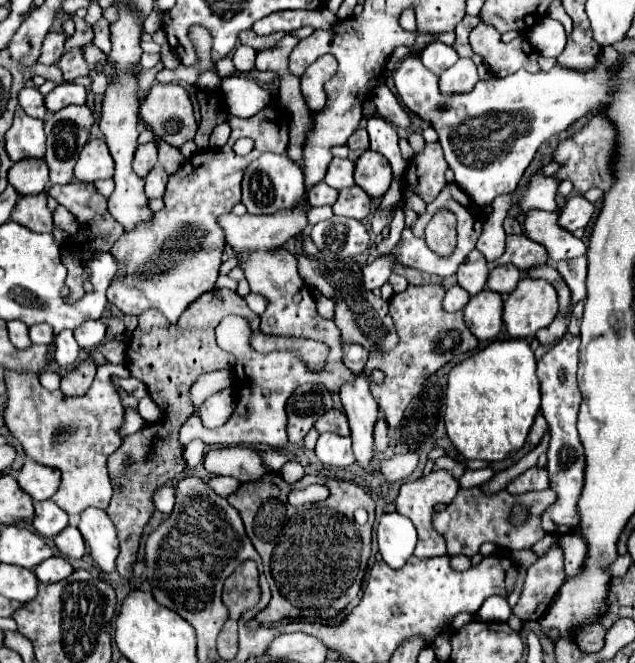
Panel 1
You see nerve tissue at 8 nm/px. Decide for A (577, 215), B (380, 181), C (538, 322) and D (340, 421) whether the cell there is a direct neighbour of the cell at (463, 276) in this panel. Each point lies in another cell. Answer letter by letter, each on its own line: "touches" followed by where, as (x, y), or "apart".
A: apart
B: apart
C: apart
D: apart

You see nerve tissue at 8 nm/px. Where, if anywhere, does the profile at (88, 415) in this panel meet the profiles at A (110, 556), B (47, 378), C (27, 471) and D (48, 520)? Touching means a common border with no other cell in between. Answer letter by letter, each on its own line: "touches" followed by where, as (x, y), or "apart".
A: touches (92, 507)
B: touches (43, 386)
C: touches (52, 467)
D: touches (61, 508)

